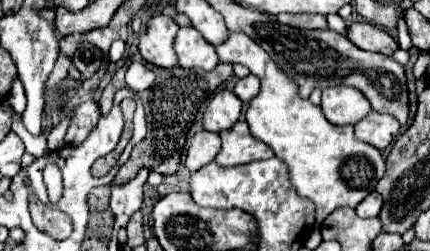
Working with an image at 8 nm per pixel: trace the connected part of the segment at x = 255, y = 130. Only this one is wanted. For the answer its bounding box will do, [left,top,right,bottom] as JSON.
[216,32,386,224]

